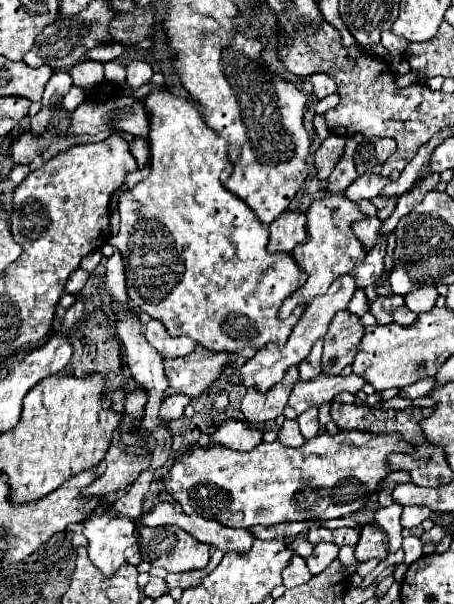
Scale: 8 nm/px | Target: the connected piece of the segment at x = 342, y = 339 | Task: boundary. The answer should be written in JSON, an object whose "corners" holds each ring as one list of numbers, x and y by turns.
{"corners":[[341,311,333,317,329,331,325,335,325,347,321,359,323,375,339,375,345,365,353,363,363,333,365,327,361,325,357,315]]}

